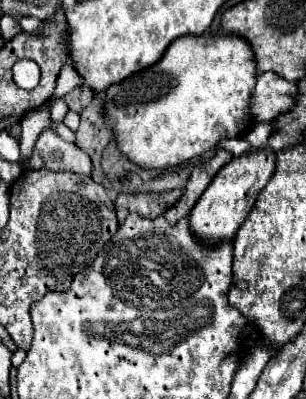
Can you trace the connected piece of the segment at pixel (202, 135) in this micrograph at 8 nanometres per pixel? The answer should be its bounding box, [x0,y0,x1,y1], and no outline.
[104,33,258,169]

